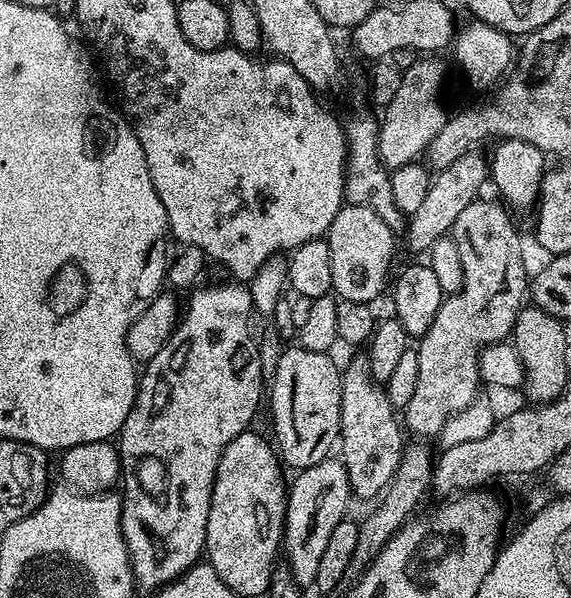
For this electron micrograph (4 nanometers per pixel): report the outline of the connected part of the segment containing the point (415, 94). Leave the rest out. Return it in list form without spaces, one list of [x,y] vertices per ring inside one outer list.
[[[422,57],[414,66],[404,70],[399,92],[391,96],[387,107],[389,119],[380,123],[381,161],[390,171],[398,170],[408,162],[418,161],[445,123],[447,111],[441,103],[441,89],[445,86],[445,66],[433,58],[436,57]]]

